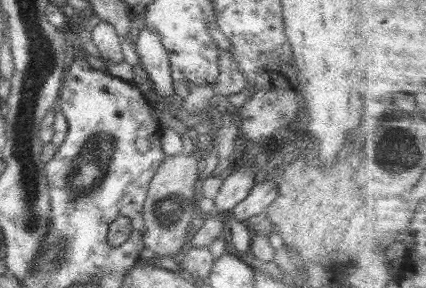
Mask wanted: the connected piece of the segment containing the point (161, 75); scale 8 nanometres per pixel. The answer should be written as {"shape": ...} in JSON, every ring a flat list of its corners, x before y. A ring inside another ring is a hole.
{"shape":[[146,27,140,29,140,35,135,43,135,52,138,54,140,65,146,70,149,80,154,85,158,97,171,101,176,93,168,52,164,44,161,44,160,36]]}

